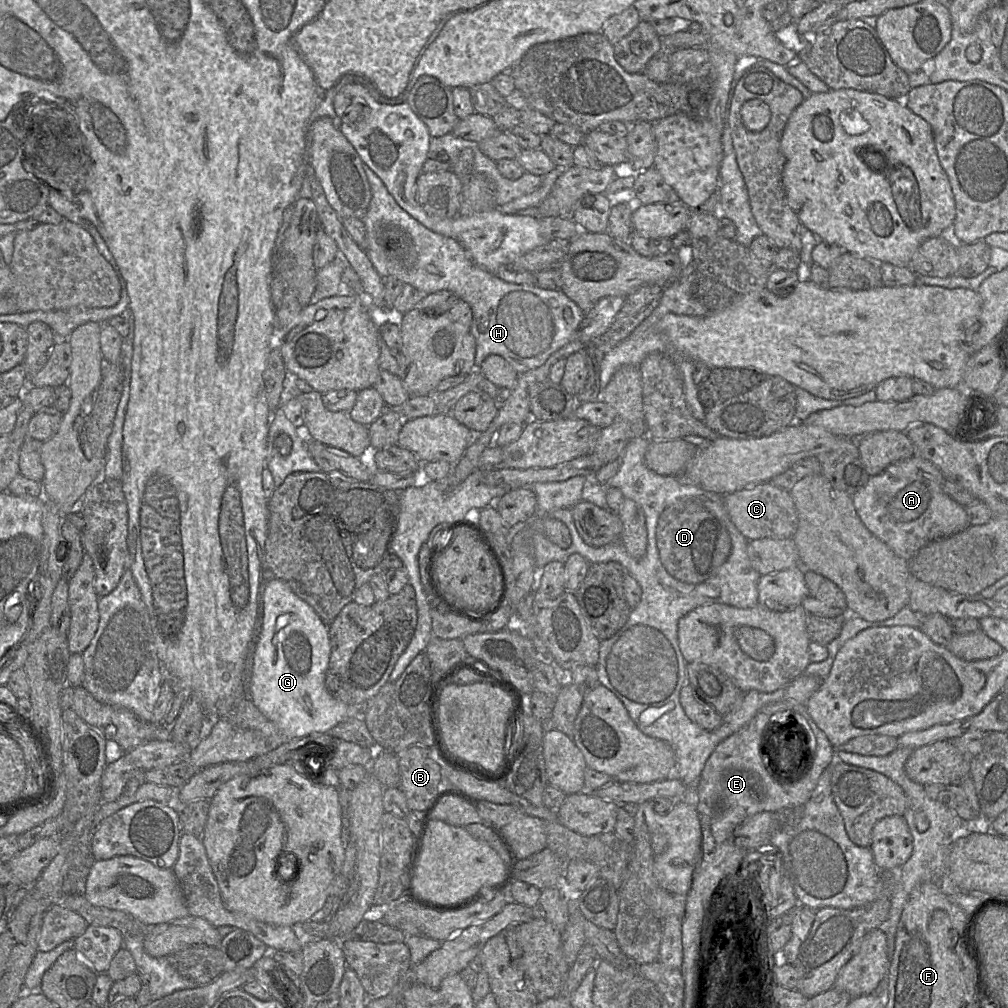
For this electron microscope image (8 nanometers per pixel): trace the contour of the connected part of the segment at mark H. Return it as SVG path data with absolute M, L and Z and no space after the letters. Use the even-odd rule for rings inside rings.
M363 163L363 169L372 193L368 211L362 219L367 231L367 256L384 280L394 276L404 284L414 286L424 295L448 290L469 304L473 313L470 332L476 341L476 369L489 355L500 355L521 375L542 366L554 352L572 339L583 321L585 313L564 292L542 289L537 285L509 283L478 266L458 241L428 229L402 209L389 193L383 181L365 163ZM387 225L398 226L411 235L418 251L418 260L414 266L405 267L388 255L386 248L381 244L381 229Z

